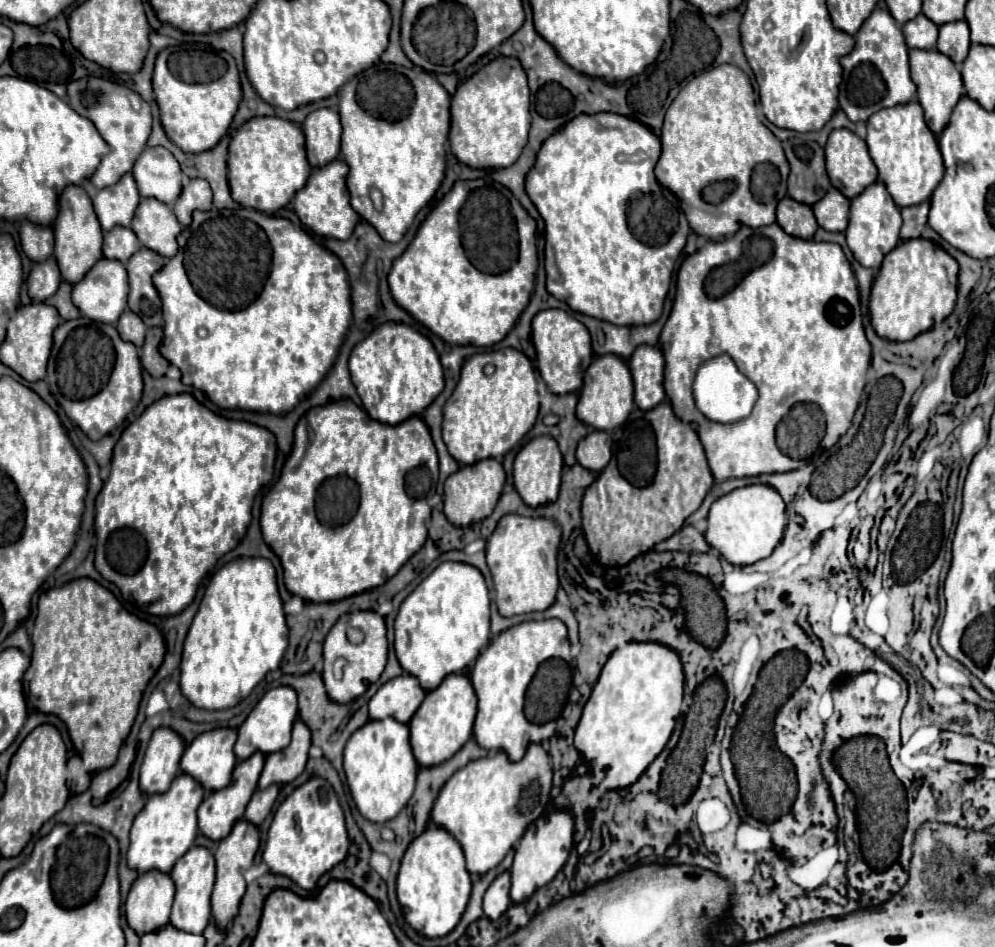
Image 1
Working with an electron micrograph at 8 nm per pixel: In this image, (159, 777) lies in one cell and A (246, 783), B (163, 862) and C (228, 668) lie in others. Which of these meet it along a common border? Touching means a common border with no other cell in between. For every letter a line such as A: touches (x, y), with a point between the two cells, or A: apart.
A: apart
B: touches (167, 788)
C: apart

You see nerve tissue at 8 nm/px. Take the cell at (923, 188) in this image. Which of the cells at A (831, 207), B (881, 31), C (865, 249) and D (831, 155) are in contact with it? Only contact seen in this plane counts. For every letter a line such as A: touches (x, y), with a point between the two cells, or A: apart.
A: apart
B: touches (888, 106)
C: touches (889, 193)
D: touches (870, 156)

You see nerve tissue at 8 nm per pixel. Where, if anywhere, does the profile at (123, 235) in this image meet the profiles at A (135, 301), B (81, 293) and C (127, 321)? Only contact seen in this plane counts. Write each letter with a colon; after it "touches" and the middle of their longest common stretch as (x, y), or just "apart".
A: touches (133, 254)
B: touches (114, 259)
C: apart

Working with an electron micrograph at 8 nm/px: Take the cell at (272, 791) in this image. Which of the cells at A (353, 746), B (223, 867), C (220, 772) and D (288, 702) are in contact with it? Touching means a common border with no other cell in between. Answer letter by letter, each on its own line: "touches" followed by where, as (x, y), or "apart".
A: apart
B: touches (250, 821)
C: apart
D: apart

